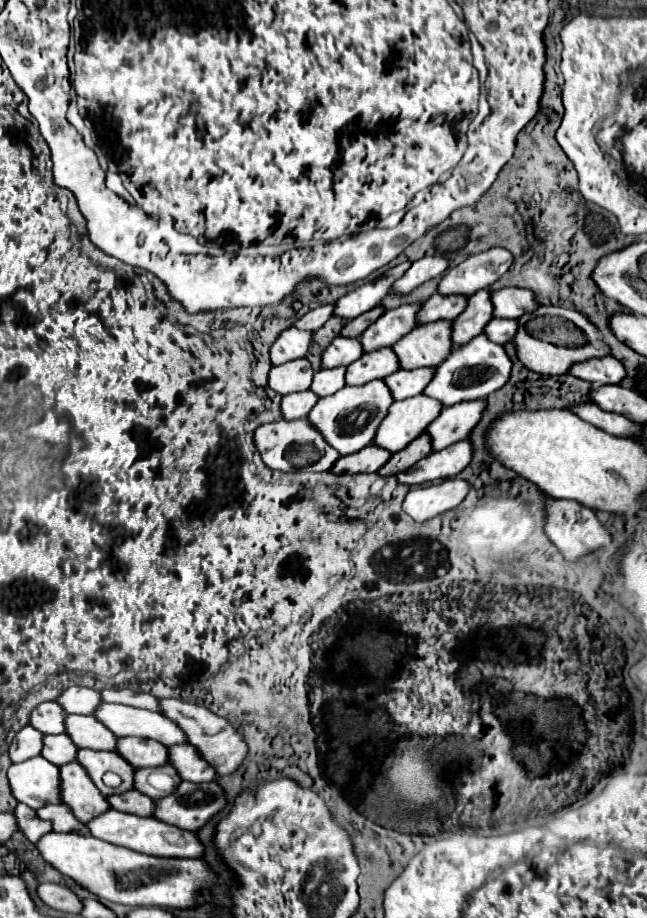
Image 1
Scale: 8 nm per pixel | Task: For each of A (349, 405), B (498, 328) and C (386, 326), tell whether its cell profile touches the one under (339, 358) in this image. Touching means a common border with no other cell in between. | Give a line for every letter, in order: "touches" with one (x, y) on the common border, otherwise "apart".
A: apart
B: apart
C: touches (362, 345)

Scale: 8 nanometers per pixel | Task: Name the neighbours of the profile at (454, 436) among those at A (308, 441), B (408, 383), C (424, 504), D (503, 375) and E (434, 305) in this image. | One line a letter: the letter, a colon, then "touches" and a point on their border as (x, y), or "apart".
A: apart
B: apart
C: apart
D: touches (465, 401)
E: apart

